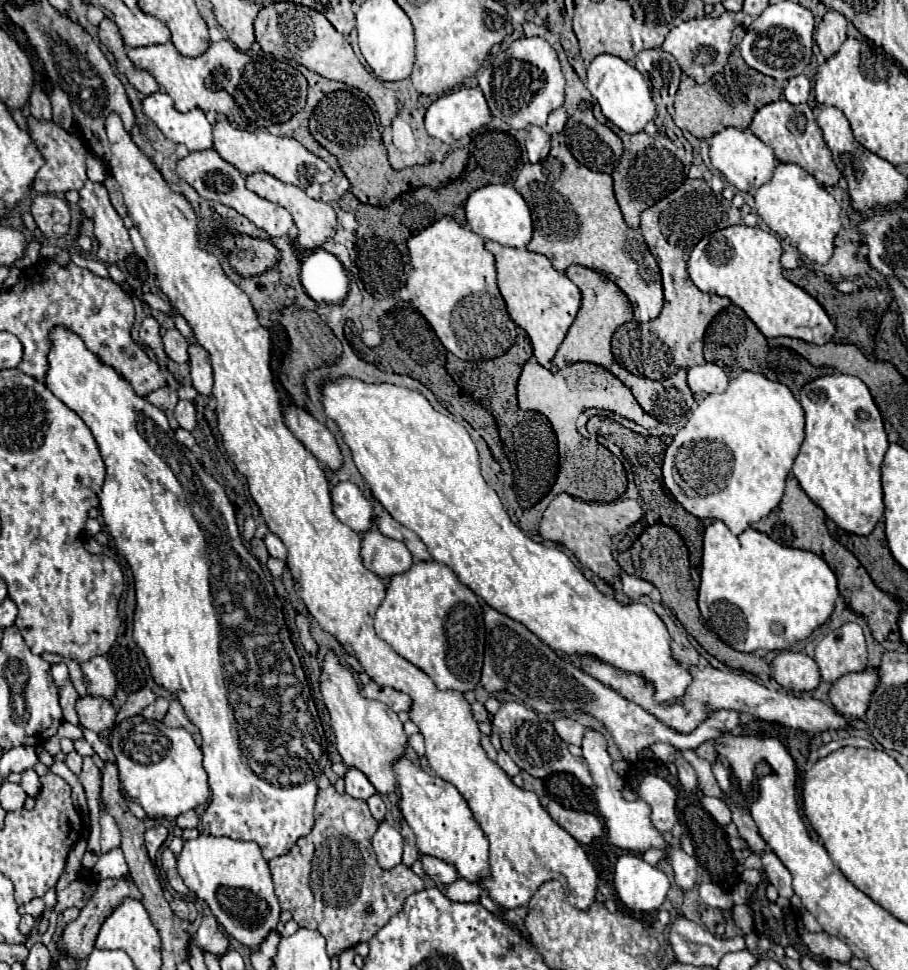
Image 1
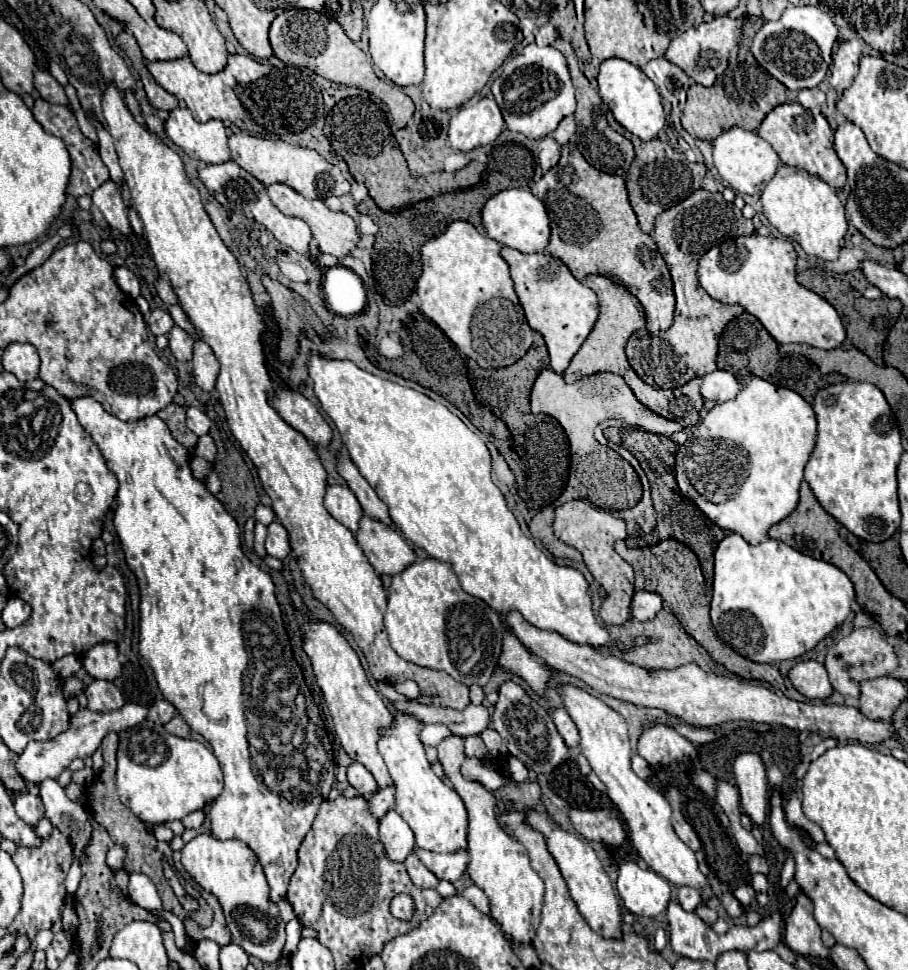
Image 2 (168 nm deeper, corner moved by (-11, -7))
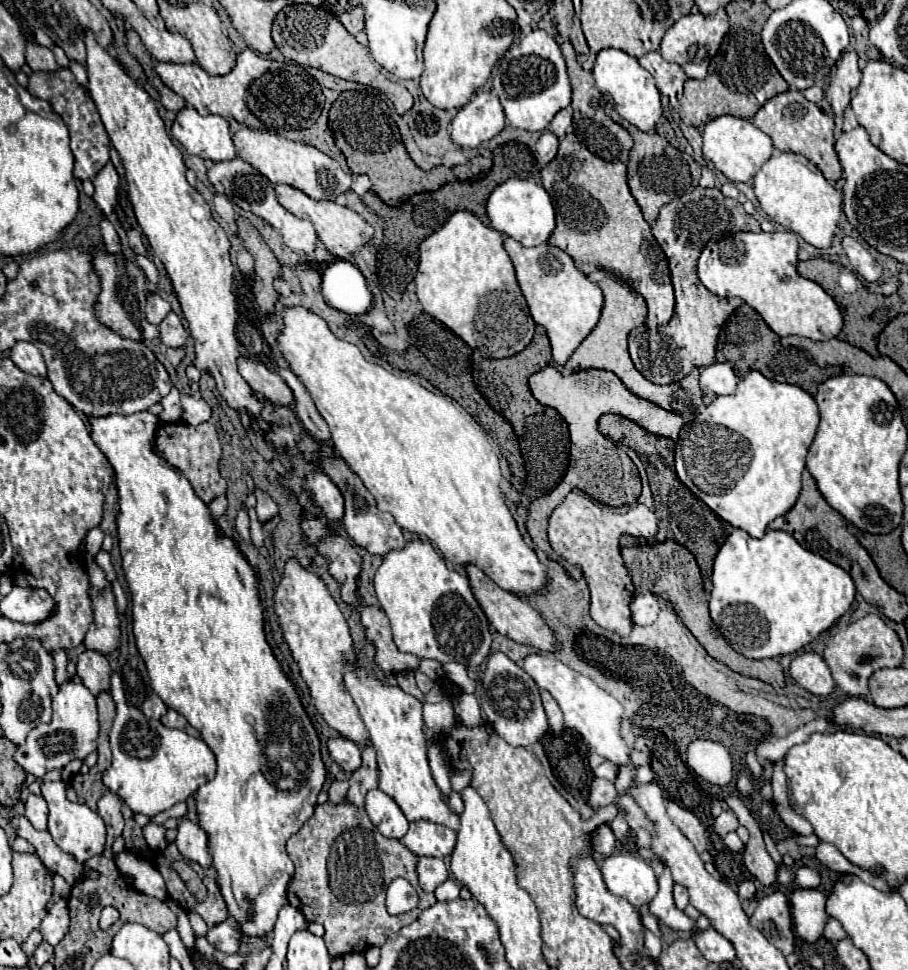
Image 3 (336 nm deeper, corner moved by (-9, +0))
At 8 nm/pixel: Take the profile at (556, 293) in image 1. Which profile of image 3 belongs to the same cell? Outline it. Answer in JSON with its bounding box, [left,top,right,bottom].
[504,236,602,366]

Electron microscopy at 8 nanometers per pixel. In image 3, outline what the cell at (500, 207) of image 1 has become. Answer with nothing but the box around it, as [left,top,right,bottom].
[486,178,556,246]

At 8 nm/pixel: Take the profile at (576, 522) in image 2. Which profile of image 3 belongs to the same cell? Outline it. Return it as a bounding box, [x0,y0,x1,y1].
[548,492,658,636]

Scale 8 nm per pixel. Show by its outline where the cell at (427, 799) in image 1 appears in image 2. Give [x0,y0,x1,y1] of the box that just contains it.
[378,713,468,853]

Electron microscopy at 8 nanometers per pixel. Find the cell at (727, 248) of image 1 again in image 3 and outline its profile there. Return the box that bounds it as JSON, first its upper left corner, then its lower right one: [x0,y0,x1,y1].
[698,232,842,340]

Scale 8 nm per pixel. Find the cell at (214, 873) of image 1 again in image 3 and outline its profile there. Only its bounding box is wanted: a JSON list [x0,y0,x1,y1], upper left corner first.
[176,820,212,870]

